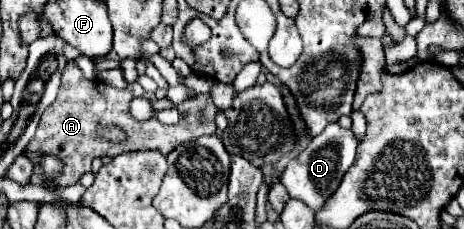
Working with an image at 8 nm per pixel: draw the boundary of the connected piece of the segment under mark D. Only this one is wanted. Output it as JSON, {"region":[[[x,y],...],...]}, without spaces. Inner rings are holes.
{"region":[[[332,123],[318,137],[314,137],[312,143],[296,159],[288,163],[280,177],[280,183],[286,187],[292,199],[304,201],[314,213],[318,213],[332,197],[332,193],[338,189],[342,175],[354,163],[356,147],[358,147],[356,135],[350,129],[342,129],[338,123]]]}

